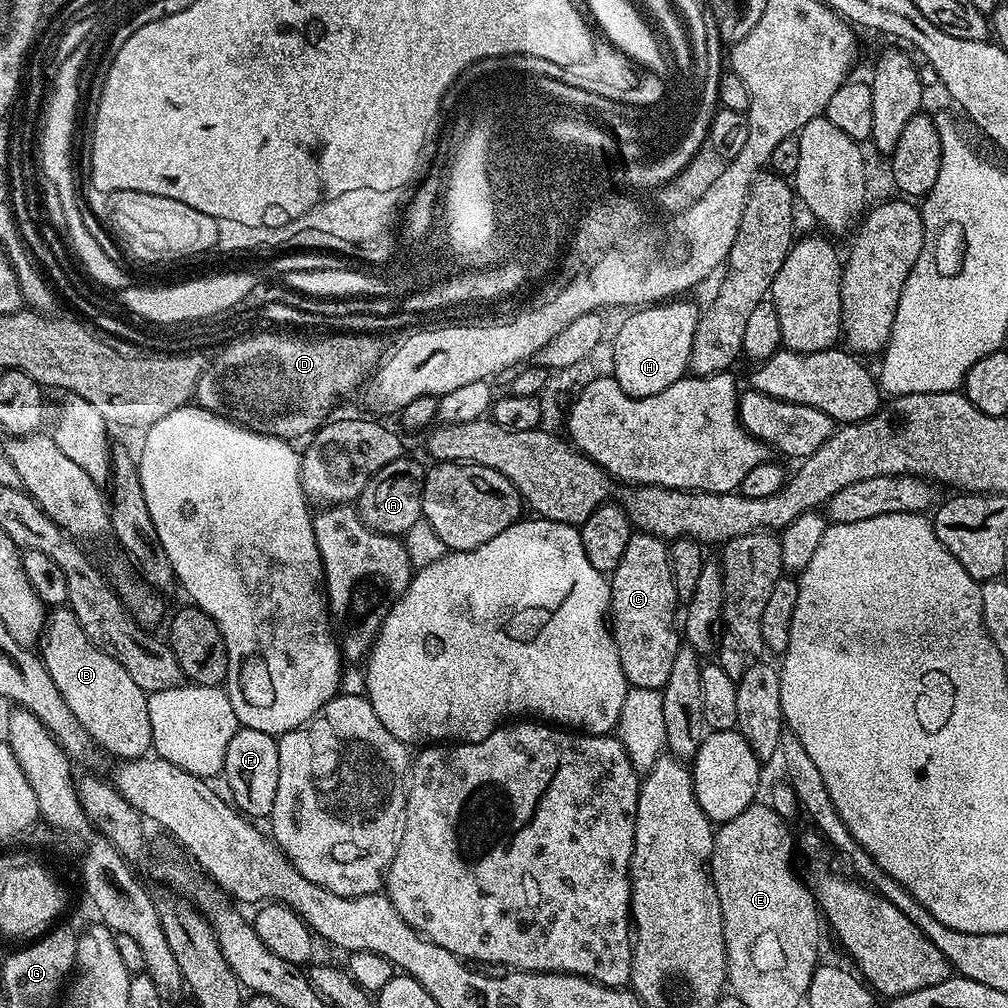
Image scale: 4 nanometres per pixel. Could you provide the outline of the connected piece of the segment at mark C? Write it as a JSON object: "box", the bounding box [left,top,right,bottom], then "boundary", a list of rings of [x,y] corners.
{"box":[610,531,682,689],"boundary":[[[633,531],[622,554],[622,562],[610,573],[612,606],[610,627],[618,646],[618,658],[633,688],[663,689],[670,678],[674,654],[682,647],[678,631],[678,601],[674,590],[672,562],[668,559],[668,544],[648,532]]]}

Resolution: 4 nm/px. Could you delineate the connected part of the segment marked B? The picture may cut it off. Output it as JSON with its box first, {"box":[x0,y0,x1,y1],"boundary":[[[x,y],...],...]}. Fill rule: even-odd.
{"box":[42,606,152,761],"boundary":[[[56,606],[47,613],[43,648],[42,659],[50,678],[54,678],[54,686],[58,686],[58,694],[66,698],[66,706],[74,710],[74,718],[90,730],[101,749],[109,757],[120,756],[116,758],[121,761],[147,757],[152,752],[149,693],[144,692],[110,654],[86,638],[86,630],[82,630],[71,608]]]}

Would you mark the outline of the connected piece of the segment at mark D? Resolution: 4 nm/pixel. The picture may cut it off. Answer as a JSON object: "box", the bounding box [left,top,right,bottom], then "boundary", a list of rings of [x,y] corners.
{"box":[195,331,382,442],"boundary":[[[257,331],[251,336],[244,336],[241,340],[234,340],[230,344],[225,344],[215,353],[216,356],[205,367],[204,372],[198,378],[196,383],[195,403],[199,407],[210,410],[219,416],[225,416],[228,420],[233,420],[236,424],[241,424],[244,428],[249,428],[255,432],[261,432],[267,436],[276,436],[280,440],[289,442],[295,441],[295,436],[307,437],[309,434],[315,433],[316,429],[321,427],[329,419],[332,407],[336,404],[336,399],[339,396],[344,396],[356,383],[359,382],[362,376],[367,377],[369,373],[377,367],[378,361],[381,359],[382,351],[380,352],[380,344],[375,340],[377,338],[372,334],[334,334],[329,340],[295,340],[292,336],[279,336],[276,332]]]}

